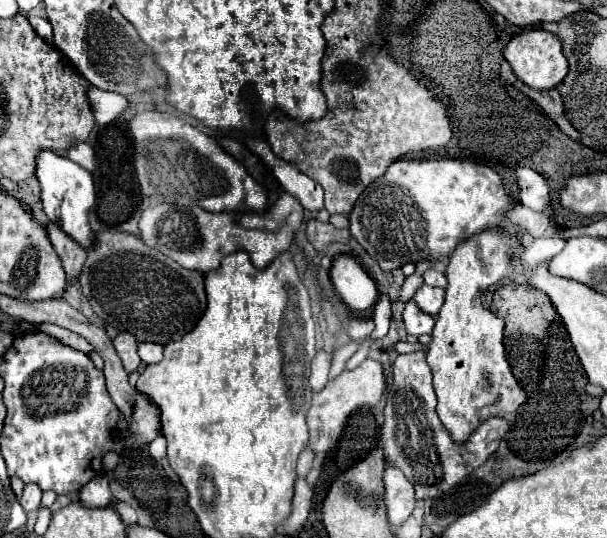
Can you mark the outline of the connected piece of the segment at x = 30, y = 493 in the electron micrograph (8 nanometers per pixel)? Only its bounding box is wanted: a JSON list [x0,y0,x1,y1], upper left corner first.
[19,483,41,513]

